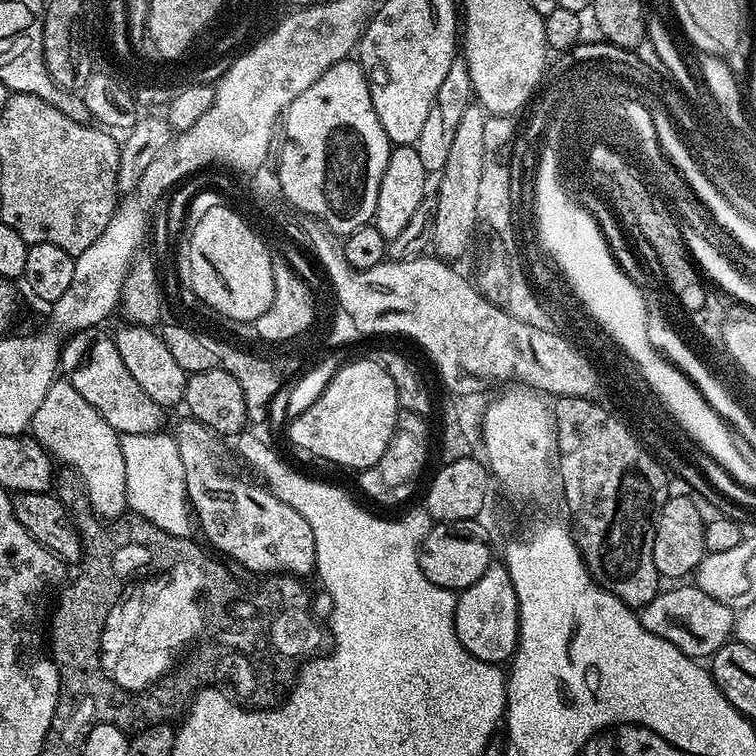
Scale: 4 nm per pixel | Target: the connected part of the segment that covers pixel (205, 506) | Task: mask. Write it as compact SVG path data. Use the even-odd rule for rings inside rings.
M191 418L183 419L177 422L174 437L182 456L188 503L199 531L204 531L205 538L217 548L215 551L221 557L229 556L234 563L241 564L252 572L264 572L260 574L287 574L308 578L315 568L317 571L317 529L312 528L310 522L306 522L306 518L302 518L302 514L294 510L294 506L286 506L286 502L282 502L273 492L269 492L263 483L251 484L248 480L239 480L238 477L223 472L219 462L216 461L217 437L202 422Z

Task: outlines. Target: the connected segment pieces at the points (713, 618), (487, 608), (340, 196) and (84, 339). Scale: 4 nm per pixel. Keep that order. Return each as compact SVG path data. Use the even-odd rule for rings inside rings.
M684 582L679 586L668 587L661 590L649 604L639 609L638 615L642 626L646 626L650 634L658 634L658 638L666 638L666 642L678 646L678 650L693 658L710 658L723 644L733 639L733 609L710 598L710 594L706 594L691 583Z
M493 562L490 566L486 566L482 578L478 578L478 582L474 582L457 595L454 626L464 649L482 662L503 665L516 655L516 644L520 640L518 594L514 594L514 582L510 582L510 574L502 562Z
M355 59L340 60L314 86L302 90L294 102L290 102L288 111L283 117L284 145L280 148L280 184L279 191L283 198L297 213L309 212L313 221L319 222L328 231L347 234L358 230L363 224L375 217L378 202L378 186L382 186L382 174L386 170L386 162L390 158L393 145L388 141L386 130L382 130L382 122L378 122L378 114L374 114L374 102L370 98L370 86L364 77L364 70ZM342 124L344 132L328 132L332 126ZM324 142L324 148L304 148L300 156L300 148L306 144Z
M101 327L86 328L65 339L59 371L119 435L147 435L163 429L165 411L131 377L115 339Z

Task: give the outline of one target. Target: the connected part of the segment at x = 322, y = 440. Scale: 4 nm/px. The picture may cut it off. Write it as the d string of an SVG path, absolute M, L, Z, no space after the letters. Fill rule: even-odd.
M376 358L351 360L341 364L334 374L333 380L322 392L322 396L305 413L292 418L286 428L289 438L296 440L295 447L297 449L301 450L304 446L314 446L315 452L331 454L332 466L337 460L344 460L347 464L350 462L374 464L390 442L391 436L396 430L397 416L402 412L394 379L390 378L379 361Z

